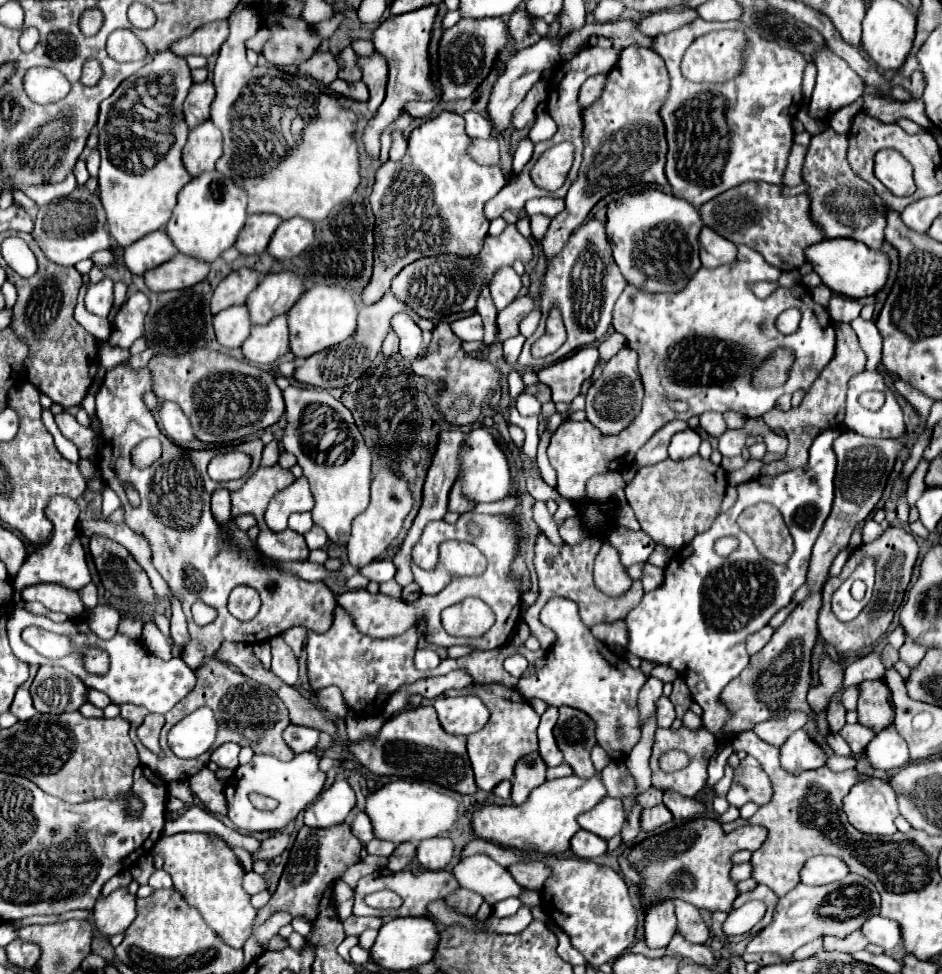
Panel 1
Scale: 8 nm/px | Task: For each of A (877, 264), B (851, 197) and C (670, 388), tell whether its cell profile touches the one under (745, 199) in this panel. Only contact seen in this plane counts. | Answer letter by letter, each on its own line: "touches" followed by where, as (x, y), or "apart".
A: touches (810, 245)
B: touches (810, 215)
C: touches (761, 255)

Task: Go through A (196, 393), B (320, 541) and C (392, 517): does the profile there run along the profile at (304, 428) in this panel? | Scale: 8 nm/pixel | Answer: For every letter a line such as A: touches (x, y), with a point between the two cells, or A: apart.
A: touches (284, 402)
B: touches (324, 530)
C: touches (361, 512)

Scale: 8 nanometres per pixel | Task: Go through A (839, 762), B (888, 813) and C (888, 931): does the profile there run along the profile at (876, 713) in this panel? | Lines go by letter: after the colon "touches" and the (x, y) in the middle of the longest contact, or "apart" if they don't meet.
A: apart
B: apart
C: apart

